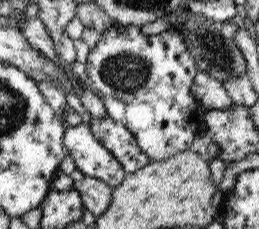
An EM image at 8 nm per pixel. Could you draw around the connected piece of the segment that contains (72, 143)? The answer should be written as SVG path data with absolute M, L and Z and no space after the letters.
M83 123L67 126L62 143L66 155L74 159L76 169L85 176L102 180L112 188L120 186L122 180L126 178L127 172L124 171L120 161L94 137L90 127Z

